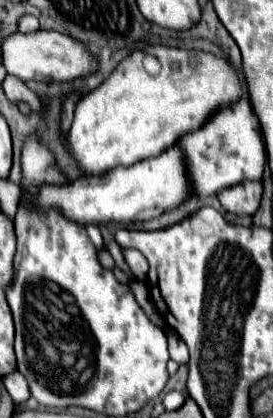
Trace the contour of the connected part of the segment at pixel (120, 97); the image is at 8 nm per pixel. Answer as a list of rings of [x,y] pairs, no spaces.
[[[146,45],[144,49],[132,51],[124,61],[118,63],[112,75],[98,89],[90,91],[78,101],[68,133],[68,149],[82,173],[102,175],[112,167],[134,165],[140,159],[160,155],[160,151],[172,147],[180,135],[198,129],[214,111],[230,105],[240,97],[244,97],[244,87],[238,73],[228,65],[228,61],[204,51]]]

